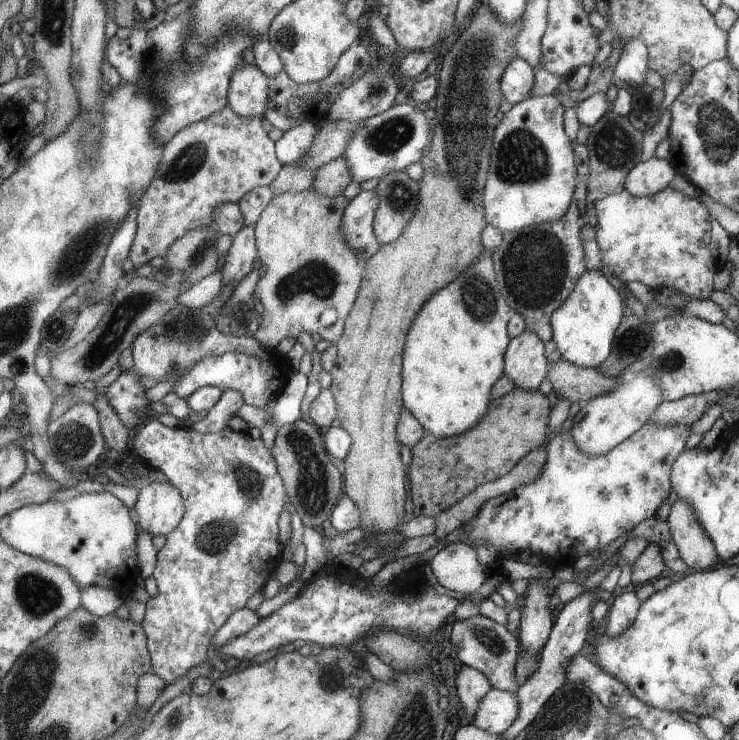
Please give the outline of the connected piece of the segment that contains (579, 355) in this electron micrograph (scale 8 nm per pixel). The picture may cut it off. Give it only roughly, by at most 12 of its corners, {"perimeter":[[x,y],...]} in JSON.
{"perimeter":[[586,270],[553,312],[562,359],[597,369],[624,318],[620,291]]}

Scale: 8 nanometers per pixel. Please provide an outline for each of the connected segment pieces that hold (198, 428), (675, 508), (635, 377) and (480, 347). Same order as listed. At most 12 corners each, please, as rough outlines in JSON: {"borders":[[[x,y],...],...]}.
{"borders":[[[226,389],[208,414],[190,429],[202,434],[227,426],[244,404],[241,392]],[[687,500],[667,521],[671,540],[692,572],[720,559]],[[643,372],[583,404],[573,420],[582,452],[608,454],[664,393]],[[484,248],[417,312],[405,408],[438,438],[484,419],[512,310]]]}

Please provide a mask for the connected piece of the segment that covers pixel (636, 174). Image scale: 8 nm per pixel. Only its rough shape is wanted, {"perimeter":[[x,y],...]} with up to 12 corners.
{"perimeter":[[669,158],[640,161],[625,180],[635,197],[663,191],[678,172]]}

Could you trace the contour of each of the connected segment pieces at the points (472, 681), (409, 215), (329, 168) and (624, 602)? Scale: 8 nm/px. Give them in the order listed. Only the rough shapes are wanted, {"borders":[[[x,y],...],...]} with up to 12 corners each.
{"borders":[[[458,663],[456,692],[470,717],[493,684],[483,672]],[[405,171],[381,176],[373,229],[392,243],[417,212],[419,182]],[[343,156],[314,172],[310,189],[342,195],[354,180]],[[635,591],[618,594],[609,606],[605,633],[622,634],[637,618],[640,602]]]}

